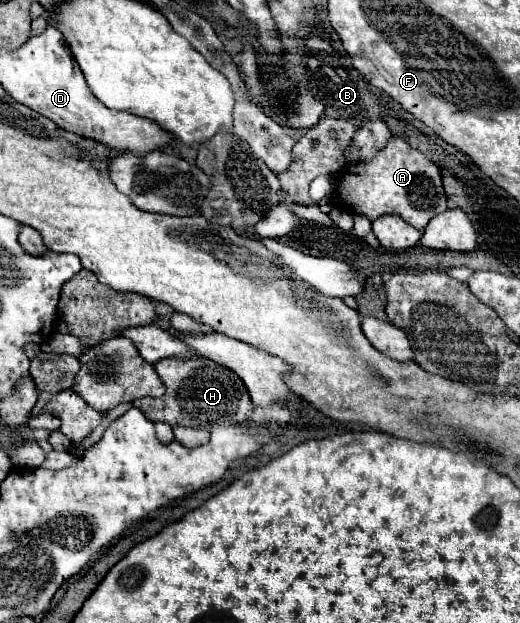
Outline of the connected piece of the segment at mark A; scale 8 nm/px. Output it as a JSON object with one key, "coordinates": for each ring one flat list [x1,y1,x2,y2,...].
{"coordinates":[[392,136,372,160,344,166,342,172,336,174,336,180,336,200,350,212,366,216,370,222,384,214,398,214,404,222,422,230,436,214,446,210,440,168,400,136]]}

